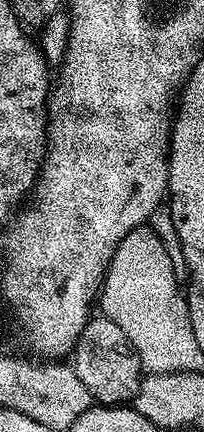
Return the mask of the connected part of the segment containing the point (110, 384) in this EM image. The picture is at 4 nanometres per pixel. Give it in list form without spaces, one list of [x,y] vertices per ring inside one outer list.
[[[102,315],[90,316],[83,327],[71,354],[74,371],[83,379],[83,387],[97,403],[129,403],[139,391],[143,380],[143,368],[126,335],[109,319]]]

